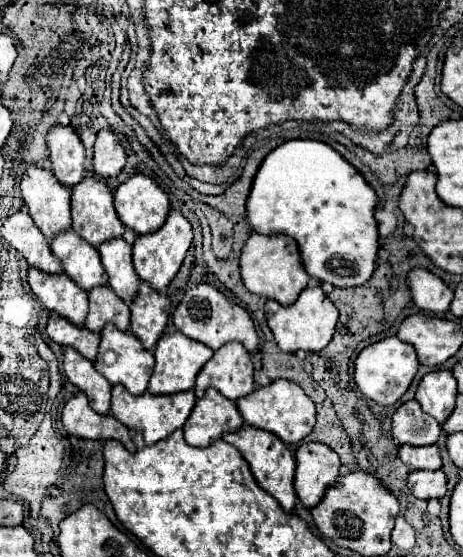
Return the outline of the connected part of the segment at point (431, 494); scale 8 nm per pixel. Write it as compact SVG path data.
M414 470L408 476L408 490L420 500L440 500L446 494L446 476L442 470Z

